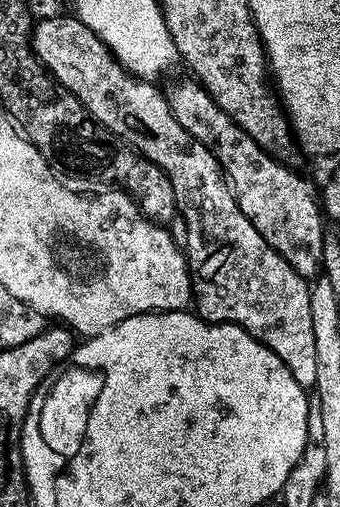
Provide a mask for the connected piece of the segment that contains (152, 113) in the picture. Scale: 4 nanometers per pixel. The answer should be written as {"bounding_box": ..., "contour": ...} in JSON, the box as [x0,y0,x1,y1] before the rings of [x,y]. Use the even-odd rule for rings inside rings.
{"bounding_box":[31,16,317,388],"contour":[[[60,16],[57,18],[38,19],[38,21],[34,23],[31,32],[31,52],[37,56],[37,60],[43,65],[43,69],[46,70],[59,85],[64,86],[69,92],[73,92],[73,96],[77,96],[77,100],[81,100],[81,104],[85,107],[90,117],[94,118],[96,122],[101,123],[109,132],[116,134],[122,142],[126,142],[140,158],[149,159],[153,164],[157,164],[157,168],[161,168],[165,172],[165,176],[169,176],[169,180],[173,184],[173,196],[175,197],[175,205],[178,213],[182,214],[188,225],[188,242],[185,249],[185,257],[187,259],[187,268],[191,271],[193,306],[199,317],[205,319],[206,322],[232,322],[233,325],[241,327],[242,330],[249,331],[257,341],[264,342],[264,344],[285,363],[289,368],[289,372],[293,372],[293,376],[299,384],[304,386],[304,388],[314,387],[315,381],[317,380],[317,347],[315,340],[313,340],[313,319],[309,313],[309,292],[311,288],[308,279],[301,277],[300,274],[263,239],[261,232],[257,232],[257,228],[253,228],[253,224],[249,224],[245,212],[241,212],[235,195],[231,193],[227,179],[223,177],[223,170],[219,166],[219,161],[211,155],[209,148],[205,148],[205,144],[201,144],[193,136],[189,136],[189,132],[185,132],[185,128],[181,128],[181,124],[177,124],[177,120],[171,111],[170,101],[168,101],[164,95],[162,98],[162,96],[151,87],[154,85],[152,85],[150,81],[136,78],[133,74],[128,74],[127,69],[124,68],[115,58],[114,54],[107,49],[104,42],[101,41],[88,26],[81,24],[77,17]]]}

